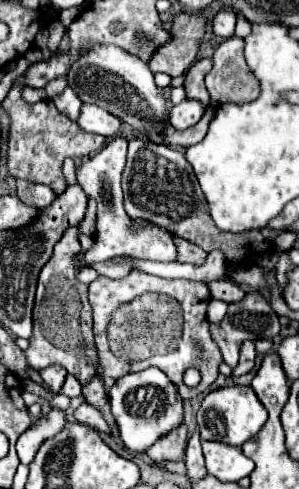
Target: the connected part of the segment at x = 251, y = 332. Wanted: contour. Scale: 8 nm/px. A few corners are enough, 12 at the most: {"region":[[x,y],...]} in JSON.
{"region":[[261,293],[231,303],[211,325],[223,361],[235,369],[241,343],[279,335],[279,317]]}

